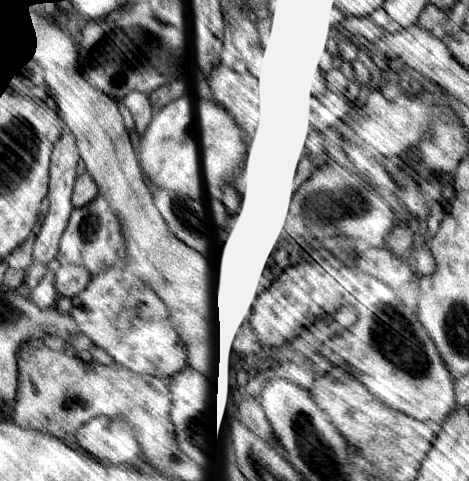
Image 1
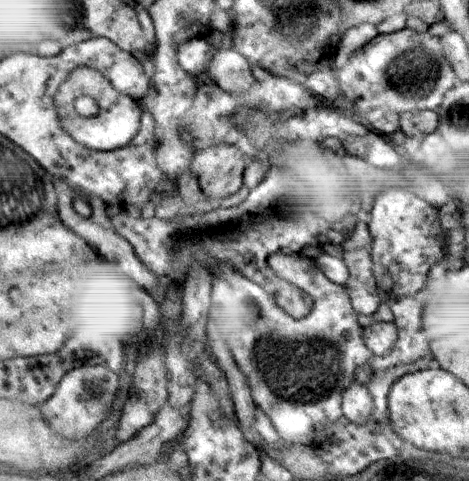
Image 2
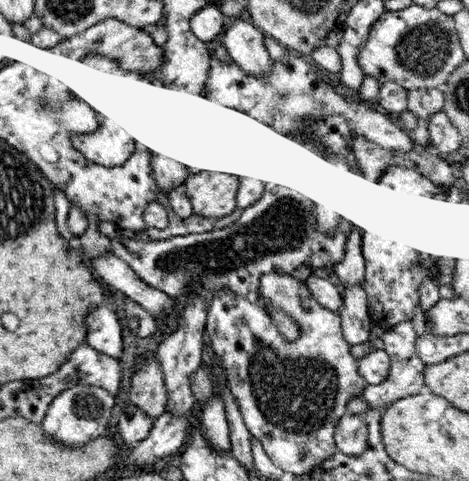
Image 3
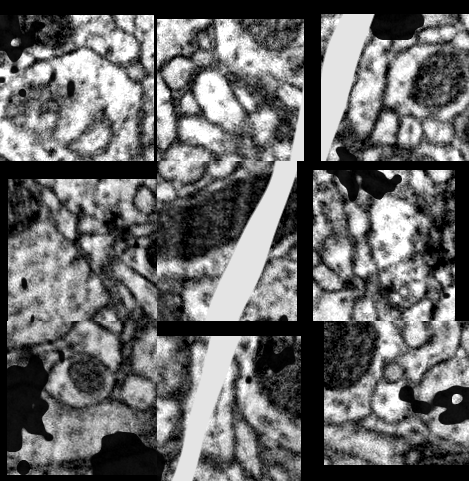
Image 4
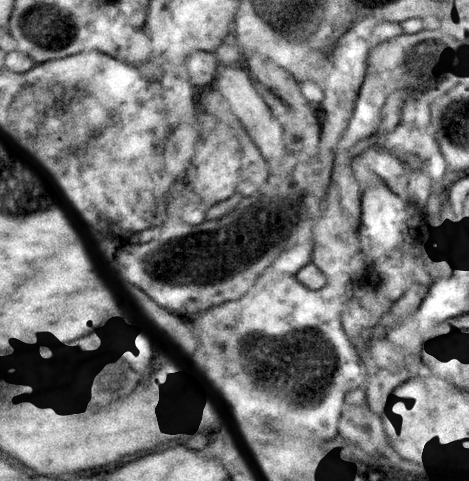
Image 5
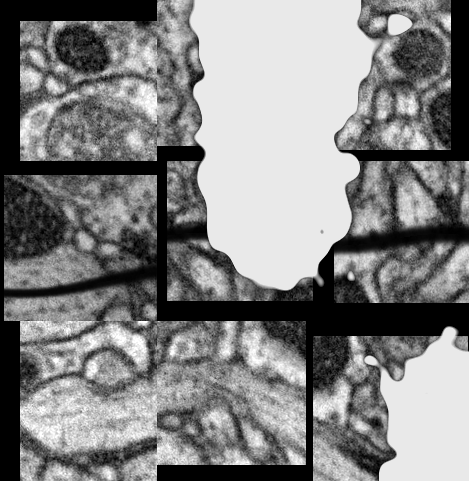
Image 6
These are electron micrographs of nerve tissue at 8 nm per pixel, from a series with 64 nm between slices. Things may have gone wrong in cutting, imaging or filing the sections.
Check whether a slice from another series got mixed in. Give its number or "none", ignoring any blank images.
1

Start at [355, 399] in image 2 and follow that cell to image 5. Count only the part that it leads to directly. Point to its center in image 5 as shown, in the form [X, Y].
[359, 427]

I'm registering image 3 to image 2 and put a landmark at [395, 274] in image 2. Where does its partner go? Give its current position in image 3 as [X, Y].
[386, 304]

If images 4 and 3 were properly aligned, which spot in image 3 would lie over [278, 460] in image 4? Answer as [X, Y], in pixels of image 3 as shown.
[274, 471]

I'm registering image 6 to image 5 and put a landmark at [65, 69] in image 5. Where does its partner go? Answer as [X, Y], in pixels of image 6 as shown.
[101, 92]

